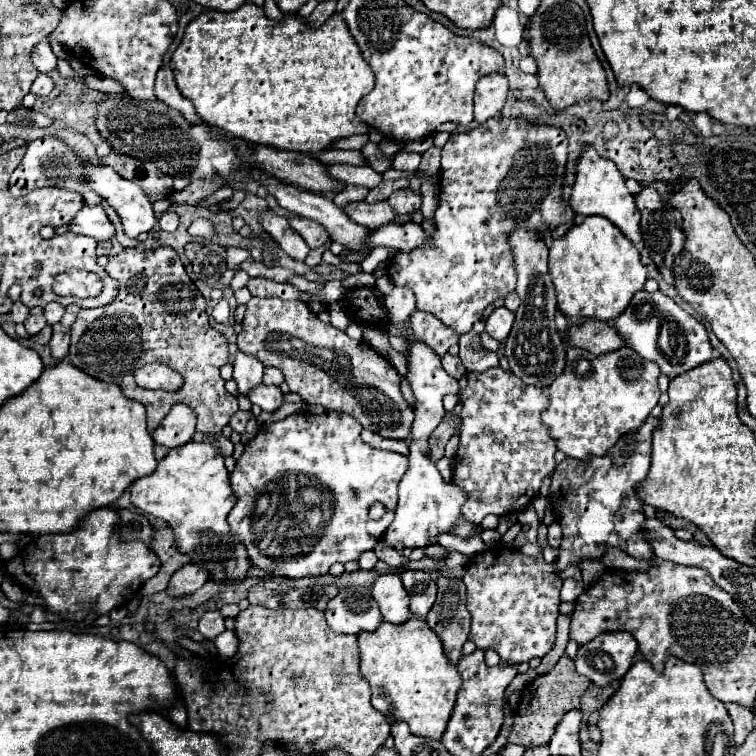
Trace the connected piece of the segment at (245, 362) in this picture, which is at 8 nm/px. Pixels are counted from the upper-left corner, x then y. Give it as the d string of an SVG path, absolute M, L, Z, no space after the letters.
M238 350L232 366L234 366L234 380L238 382L238 390L242 394L246 394L250 388L262 382L264 364L258 358L252 358L250 354L244 354Z

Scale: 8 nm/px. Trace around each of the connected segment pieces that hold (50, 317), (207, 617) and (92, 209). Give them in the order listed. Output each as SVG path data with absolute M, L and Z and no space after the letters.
M52 302L52 304L48 304L48 306L44 308L44 318L46 318L48 324L56 324L56 322L60 322L62 314L64 314L64 308L62 308L60 304L56 304L56 302Z
M212 610L206 612L200 622L198 622L198 630L208 638L214 640L220 632L224 632L224 616L220 614L220 610Z
M84 206L76 218L68 222L68 226L68 232L92 236L96 240L110 240L114 236L114 226L102 206Z

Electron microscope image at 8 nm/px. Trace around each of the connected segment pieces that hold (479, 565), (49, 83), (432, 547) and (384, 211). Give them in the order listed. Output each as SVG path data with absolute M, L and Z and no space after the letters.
M494 544L470 558L462 580L466 584L466 606L472 616L470 640L478 648L494 648L510 664L544 658L552 650L562 580L542 556L524 556L514 546Z
M40 74L36 80L34 80L34 86L32 86L32 92L36 96L48 96L54 88L54 80L48 76L48 74Z
M428 544L424 546L424 554L432 560L446 560L450 556L450 552L446 548L442 548L440 544Z
M348 202L342 210L348 214L348 218L352 222L356 222L360 226L366 226L370 230L396 220L396 212L392 212L392 206L388 206L388 202L378 202L378 204Z

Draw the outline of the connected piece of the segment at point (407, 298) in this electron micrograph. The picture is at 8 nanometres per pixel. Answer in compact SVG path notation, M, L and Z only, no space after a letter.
M394 286L386 296L384 296L384 304L390 312L392 322L396 322L396 326L404 324L406 318L416 310L416 298L412 294L412 290L408 288L398 288Z

